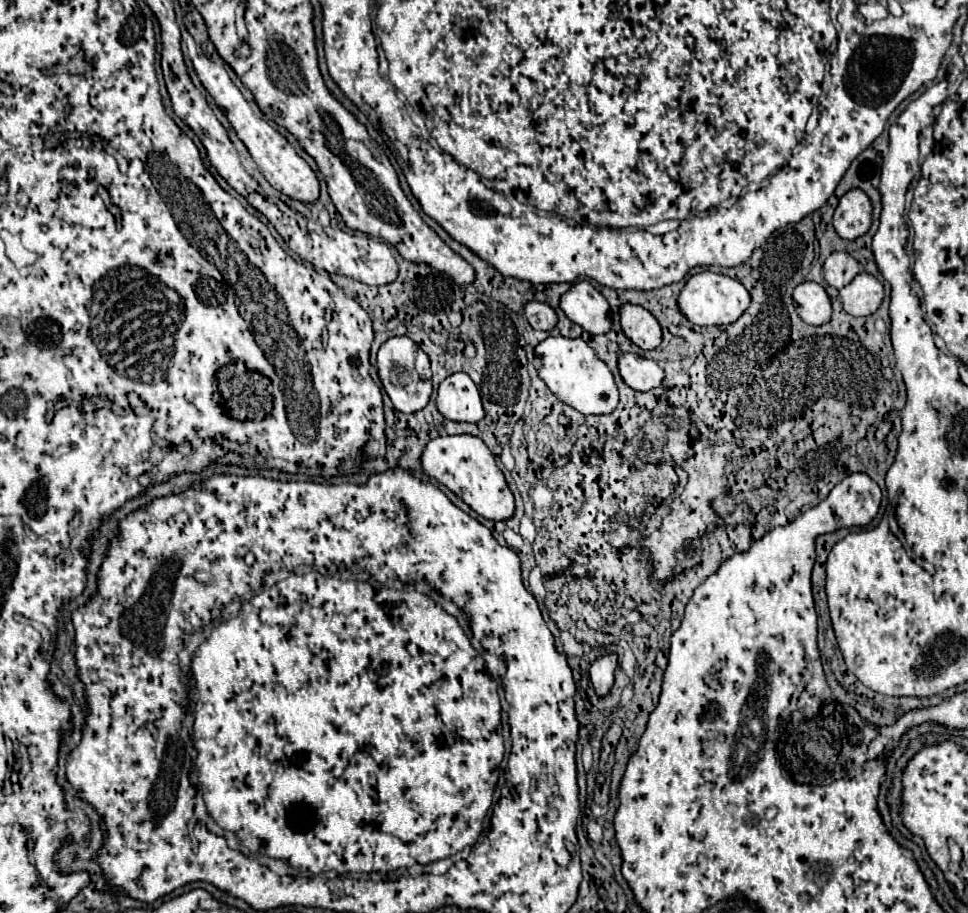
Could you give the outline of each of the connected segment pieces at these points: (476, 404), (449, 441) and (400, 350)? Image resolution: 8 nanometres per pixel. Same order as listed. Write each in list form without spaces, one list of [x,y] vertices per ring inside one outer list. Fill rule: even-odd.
[[[465,372],[451,374],[439,384],[437,408],[453,422],[479,422],[485,416],[479,390]]]
[[[471,434],[433,438],[427,442],[421,454],[421,466],[429,478],[435,478],[443,486],[447,486],[477,514],[489,520],[507,520],[513,516],[513,508],[515,508],[513,494],[505,482],[503,472],[497,468],[491,450],[481,438]]]
[[[397,336],[383,342],[377,354],[377,368],[379,368],[379,378],[383,382],[383,388],[389,394],[395,410],[409,414],[427,406],[433,390],[429,356],[411,338]]]

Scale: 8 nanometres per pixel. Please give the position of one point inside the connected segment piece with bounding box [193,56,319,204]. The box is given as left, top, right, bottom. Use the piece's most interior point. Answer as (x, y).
(283, 168)

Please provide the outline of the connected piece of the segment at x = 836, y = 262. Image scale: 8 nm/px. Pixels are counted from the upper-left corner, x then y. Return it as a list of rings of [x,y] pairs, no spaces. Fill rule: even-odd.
[[[833,252],[823,264],[823,278],[833,288],[847,286],[859,274],[859,262],[847,252]]]

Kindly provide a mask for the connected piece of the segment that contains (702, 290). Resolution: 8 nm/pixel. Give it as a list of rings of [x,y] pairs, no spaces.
[[[703,270],[703,272],[693,274],[685,282],[683,290],[679,292],[677,304],[679,304],[681,314],[691,324],[697,324],[697,326],[713,326],[713,324],[723,326],[723,324],[735,322],[749,308],[751,296],[739,280],[733,280],[733,278],[723,276],[723,274],[713,274],[711,270]]]

